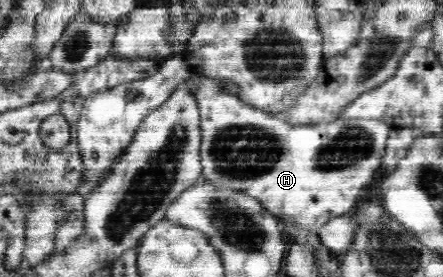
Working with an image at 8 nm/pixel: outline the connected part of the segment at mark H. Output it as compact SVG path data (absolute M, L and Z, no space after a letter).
M203 79L205 87L196 99L200 113L201 165L203 179L215 187L227 187L235 193L245 193L263 203L273 215L299 217L302 225L320 228L332 217L350 211L361 187L381 167L385 143L393 131L392 123L365 117L340 117L333 123L317 125L287 125L281 117L275 117L263 109L246 104L235 96L212 89L210 79Z

